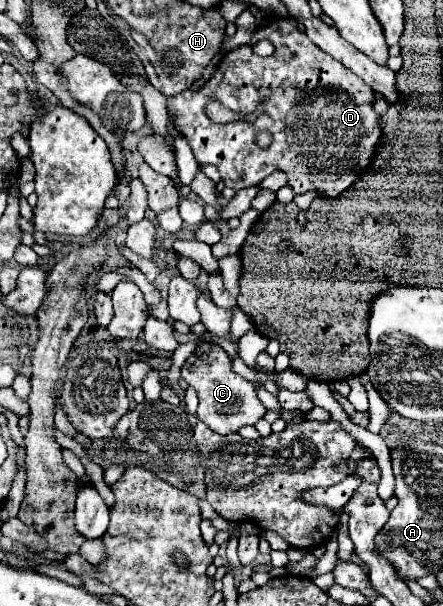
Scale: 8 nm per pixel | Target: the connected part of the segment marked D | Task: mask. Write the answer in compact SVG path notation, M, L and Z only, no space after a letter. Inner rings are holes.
M275 18L267 26L255 30L251 42L255 44L259 40L269 40L275 46L275 52L263 58L253 52L251 44L227 52L221 58L219 68L203 88L185 90L183 94L177 94L175 98L167 100L169 116L175 120L175 126L181 132L181 136L185 136L191 144L195 160L199 164L213 164L219 170L227 188L251 188L275 170L283 170L287 174L287 186L293 188L293 194L313 190L321 198L337 198L355 184L361 172L365 172L371 166L375 158L375 148L381 142L383 132L379 126L379 114L373 112L375 92L357 74L347 70L339 60L331 58L329 54L323 54L323 50L319 50L307 38L307 34L301 34L297 30L297 24L289 18ZM207 100L219 100L223 106L237 112L255 112L259 106L263 110L253 124L215 124L205 116ZM257 130L267 130L273 134L273 144L269 148L263 150L255 144Z

